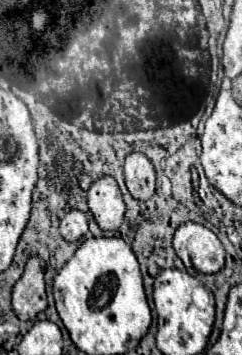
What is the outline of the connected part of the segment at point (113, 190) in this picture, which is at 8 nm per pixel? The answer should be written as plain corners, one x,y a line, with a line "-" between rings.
103,176
91,184
87,206
101,230
117,230
125,218
125,202
121,190
111,176

